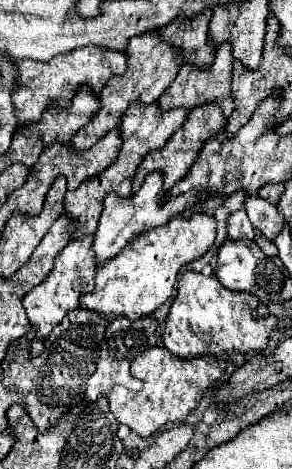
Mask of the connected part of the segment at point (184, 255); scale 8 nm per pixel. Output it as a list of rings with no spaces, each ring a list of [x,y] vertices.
[[[191,213],[191,217],[173,217],[165,225],[151,227],[127,243],[119,255],[97,269],[95,289],[81,297],[81,307],[101,311],[107,319],[127,315],[129,319],[151,315],[171,293],[179,269],[205,255],[213,245],[217,219],[209,213]]]

